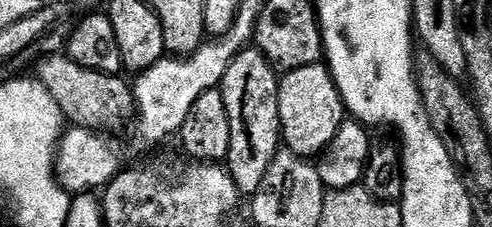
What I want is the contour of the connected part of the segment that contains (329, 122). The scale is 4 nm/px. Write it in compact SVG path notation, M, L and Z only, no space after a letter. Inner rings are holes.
M319 62L287 71L281 77L278 93L285 147L303 158L314 158L317 152L325 153L348 116L329 67Z

